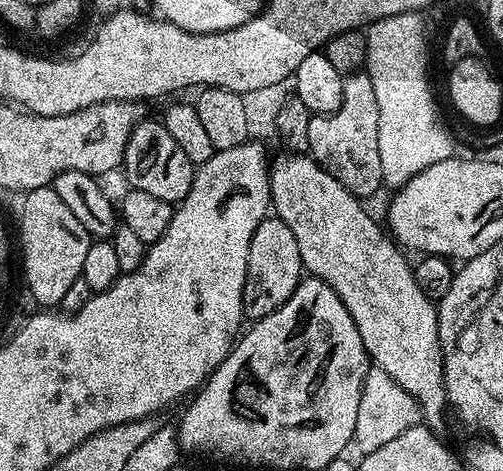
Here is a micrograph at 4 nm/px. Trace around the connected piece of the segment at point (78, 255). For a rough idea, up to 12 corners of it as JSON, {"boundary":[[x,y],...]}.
{"boundary":[[54,186],[22,199],[22,282],[40,308],[82,276],[93,237]]}

